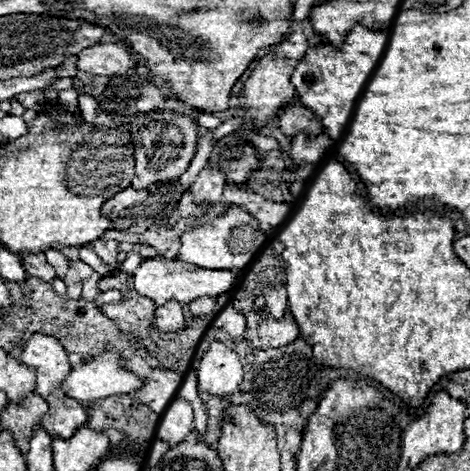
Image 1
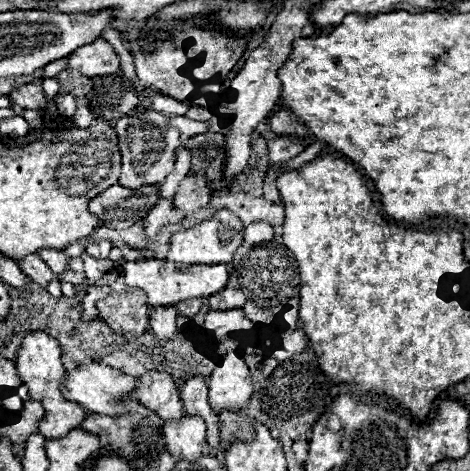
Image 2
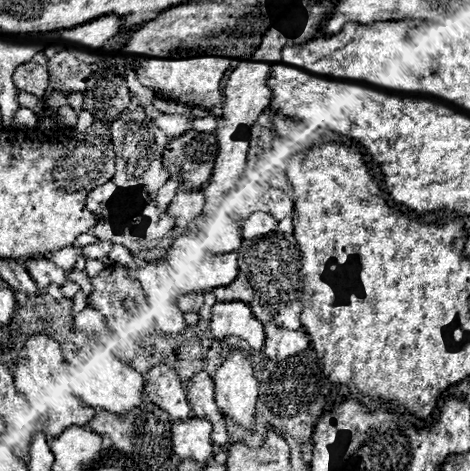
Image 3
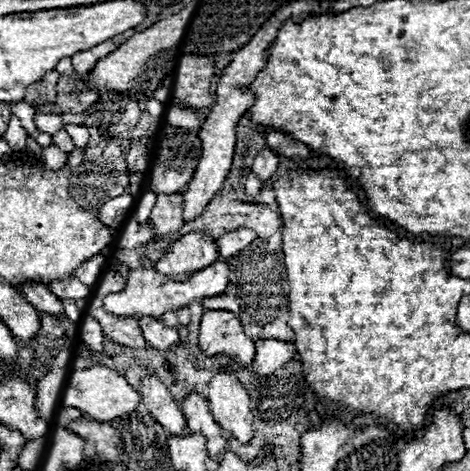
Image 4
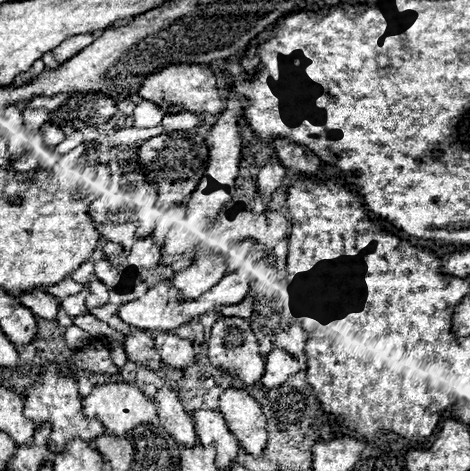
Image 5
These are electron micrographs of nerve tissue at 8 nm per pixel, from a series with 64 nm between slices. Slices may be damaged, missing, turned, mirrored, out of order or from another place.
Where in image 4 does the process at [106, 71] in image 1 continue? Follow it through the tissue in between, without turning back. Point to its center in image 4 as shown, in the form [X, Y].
[83, 63]

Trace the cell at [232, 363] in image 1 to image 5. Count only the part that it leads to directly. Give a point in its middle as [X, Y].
[245, 418]

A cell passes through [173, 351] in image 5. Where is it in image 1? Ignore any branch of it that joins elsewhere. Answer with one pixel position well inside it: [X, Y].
[169, 318]

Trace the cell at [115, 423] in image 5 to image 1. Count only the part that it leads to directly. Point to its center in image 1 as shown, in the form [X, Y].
[103, 375]

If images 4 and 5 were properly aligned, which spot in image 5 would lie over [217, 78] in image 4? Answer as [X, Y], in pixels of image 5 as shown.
[223, 80]

